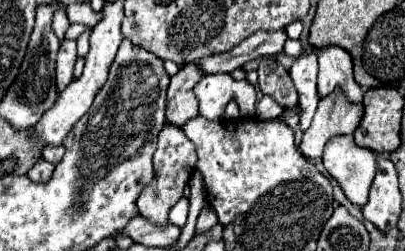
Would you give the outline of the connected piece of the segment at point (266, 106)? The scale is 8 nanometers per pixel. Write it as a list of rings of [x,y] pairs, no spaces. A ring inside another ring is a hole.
[[[262,97],[262,99],[258,101],[258,117],[264,119],[264,121],[270,121],[270,119],[274,119],[274,117],[280,117],[282,111],[284,111],[284,109],[282,109],[278,103],[274,103],[272,97]]]

